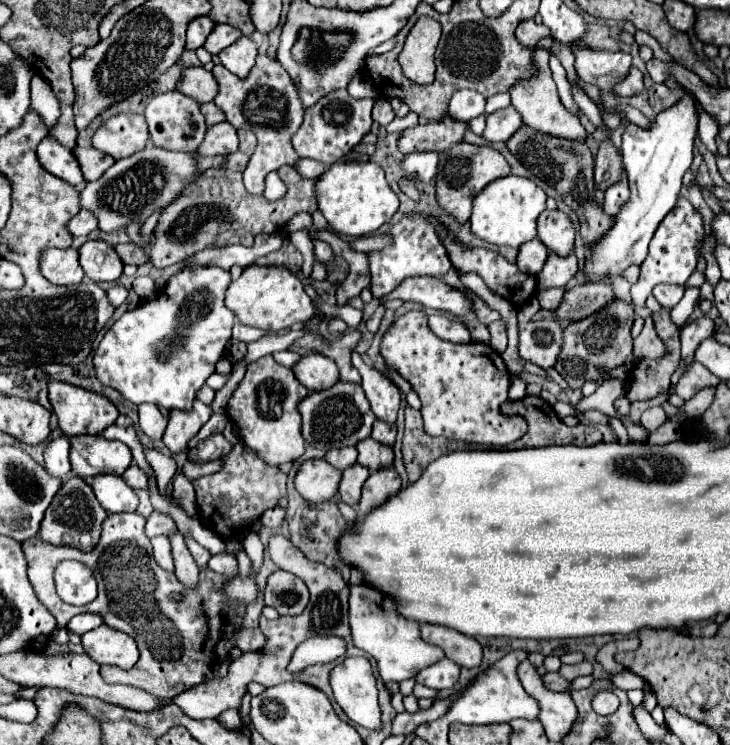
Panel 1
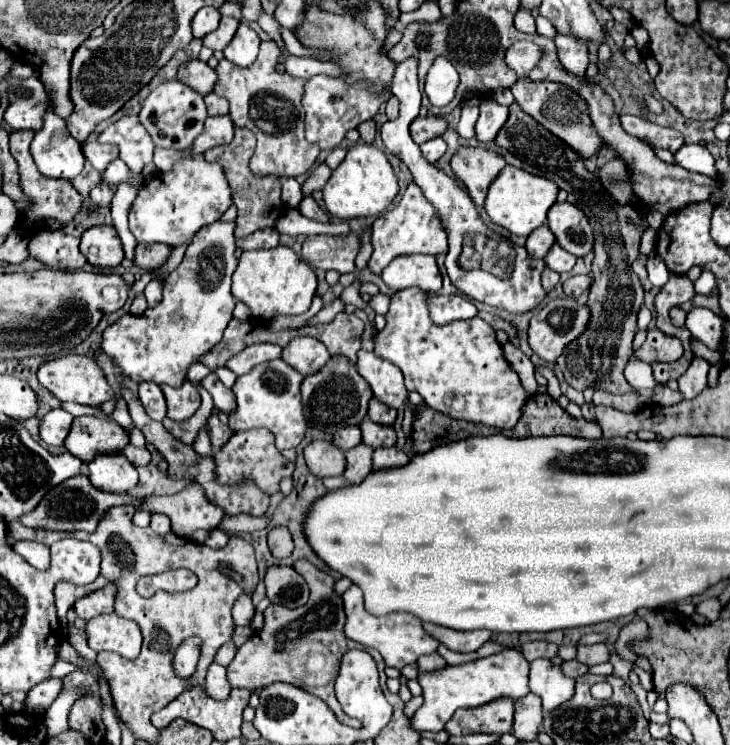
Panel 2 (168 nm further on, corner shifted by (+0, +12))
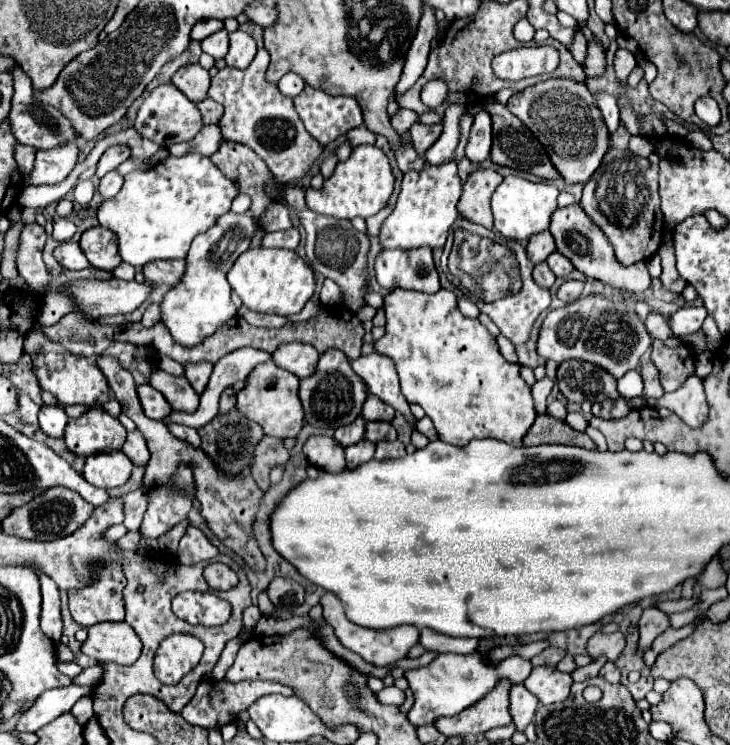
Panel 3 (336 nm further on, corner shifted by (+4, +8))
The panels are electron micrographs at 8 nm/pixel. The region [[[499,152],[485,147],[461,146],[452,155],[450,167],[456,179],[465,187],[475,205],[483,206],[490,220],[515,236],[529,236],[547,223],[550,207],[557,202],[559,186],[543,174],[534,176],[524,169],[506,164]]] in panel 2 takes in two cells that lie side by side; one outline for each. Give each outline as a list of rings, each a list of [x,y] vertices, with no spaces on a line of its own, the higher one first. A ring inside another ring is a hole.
[[[461,146],[452,155],[450,167],[475,205],[484,206],[489,186],[507,166],[506,163],[499,152],[485,147]]]
[[[507,165],[489,186],[484,208],[490,220],[515,236],[529,236],[536,228],[547,223],[550,207],[557,202],[559,186],[543,174],[534,176],[524,169]]]

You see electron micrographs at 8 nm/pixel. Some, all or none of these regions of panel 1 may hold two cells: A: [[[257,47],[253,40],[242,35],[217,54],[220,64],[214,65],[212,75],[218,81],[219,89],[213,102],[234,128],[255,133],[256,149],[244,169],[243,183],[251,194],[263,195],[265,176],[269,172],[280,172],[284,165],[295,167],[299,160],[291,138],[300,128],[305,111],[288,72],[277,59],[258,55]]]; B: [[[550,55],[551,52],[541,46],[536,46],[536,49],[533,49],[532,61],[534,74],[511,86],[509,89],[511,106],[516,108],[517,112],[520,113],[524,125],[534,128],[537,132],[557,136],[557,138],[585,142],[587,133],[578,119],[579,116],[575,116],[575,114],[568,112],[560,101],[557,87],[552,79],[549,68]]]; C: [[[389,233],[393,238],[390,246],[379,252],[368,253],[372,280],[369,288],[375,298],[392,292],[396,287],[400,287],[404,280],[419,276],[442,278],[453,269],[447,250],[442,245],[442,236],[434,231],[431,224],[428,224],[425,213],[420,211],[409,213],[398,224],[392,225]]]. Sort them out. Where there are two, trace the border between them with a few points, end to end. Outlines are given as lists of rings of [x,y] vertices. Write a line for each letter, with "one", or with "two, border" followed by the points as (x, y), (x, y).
A: two, border (257, 54), (253, 65), (244, 77), (240, 77), (220, 63)
B: one
C: one

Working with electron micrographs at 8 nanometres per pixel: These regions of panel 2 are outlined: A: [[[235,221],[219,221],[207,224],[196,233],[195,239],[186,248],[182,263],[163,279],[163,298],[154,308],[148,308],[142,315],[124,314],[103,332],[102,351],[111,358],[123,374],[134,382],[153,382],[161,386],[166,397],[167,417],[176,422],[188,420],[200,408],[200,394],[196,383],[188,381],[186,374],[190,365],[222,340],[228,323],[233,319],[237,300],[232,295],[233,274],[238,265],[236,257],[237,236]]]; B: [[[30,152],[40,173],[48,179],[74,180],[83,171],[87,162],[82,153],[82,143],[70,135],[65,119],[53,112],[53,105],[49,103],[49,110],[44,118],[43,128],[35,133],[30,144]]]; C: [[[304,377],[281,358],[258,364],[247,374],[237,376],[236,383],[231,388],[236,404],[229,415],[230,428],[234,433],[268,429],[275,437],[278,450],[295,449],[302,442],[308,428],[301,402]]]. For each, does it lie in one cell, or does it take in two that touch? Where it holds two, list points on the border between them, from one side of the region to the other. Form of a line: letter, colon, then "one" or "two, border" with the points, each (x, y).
A: two, border (187, 379), (178, 386), (166, 383), (160, 385)
B: one
C: one

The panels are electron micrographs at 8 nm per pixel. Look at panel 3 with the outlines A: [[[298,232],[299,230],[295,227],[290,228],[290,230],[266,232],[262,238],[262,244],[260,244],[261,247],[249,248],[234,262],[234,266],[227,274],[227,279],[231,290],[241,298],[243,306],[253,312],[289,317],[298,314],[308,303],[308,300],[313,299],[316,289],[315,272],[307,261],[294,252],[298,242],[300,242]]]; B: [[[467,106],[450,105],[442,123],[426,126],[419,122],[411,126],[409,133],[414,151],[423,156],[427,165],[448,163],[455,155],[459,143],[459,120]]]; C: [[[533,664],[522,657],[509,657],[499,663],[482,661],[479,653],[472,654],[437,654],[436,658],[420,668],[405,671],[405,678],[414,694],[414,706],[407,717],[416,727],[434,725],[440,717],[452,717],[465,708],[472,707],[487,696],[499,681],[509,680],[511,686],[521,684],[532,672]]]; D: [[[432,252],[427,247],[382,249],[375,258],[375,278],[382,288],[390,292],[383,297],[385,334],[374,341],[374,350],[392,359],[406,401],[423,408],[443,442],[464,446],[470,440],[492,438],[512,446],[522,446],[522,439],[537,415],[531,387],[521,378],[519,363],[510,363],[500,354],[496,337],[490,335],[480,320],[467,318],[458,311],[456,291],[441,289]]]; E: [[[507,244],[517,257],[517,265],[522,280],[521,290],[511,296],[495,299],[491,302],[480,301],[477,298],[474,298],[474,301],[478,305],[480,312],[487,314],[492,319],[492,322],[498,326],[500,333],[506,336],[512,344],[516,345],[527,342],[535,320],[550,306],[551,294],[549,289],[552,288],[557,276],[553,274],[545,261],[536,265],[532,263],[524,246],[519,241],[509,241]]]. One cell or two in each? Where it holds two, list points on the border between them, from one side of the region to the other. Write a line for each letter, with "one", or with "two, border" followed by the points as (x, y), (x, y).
A: two, border (261, 247), (289, 248), (293, 250)
B: two, border (441, 123), (442, 130), (439, 136), (423, 153), (423, 156)
C: one
D: two, border (440, 289), (432, 293), (404, 288), (394, 288), (390, 291)
E: two, border (535, 265), (532, 271), (532, 278), (539, 285), (548, 289)

